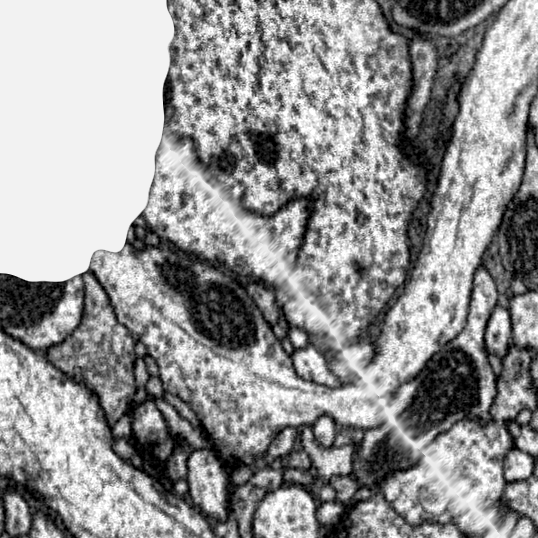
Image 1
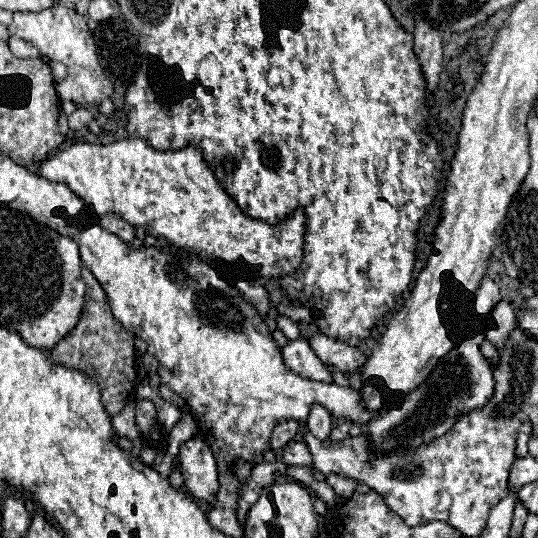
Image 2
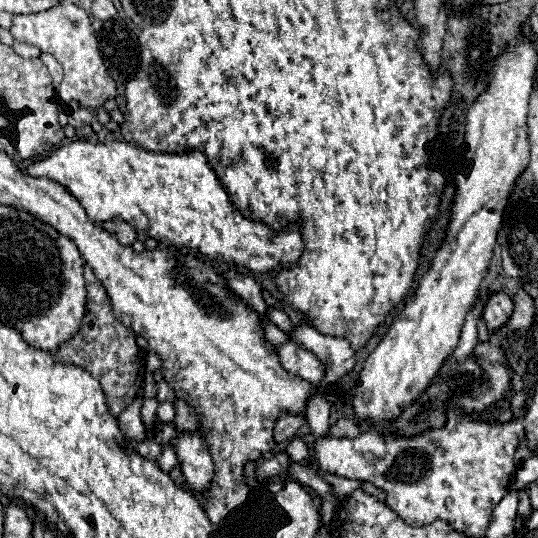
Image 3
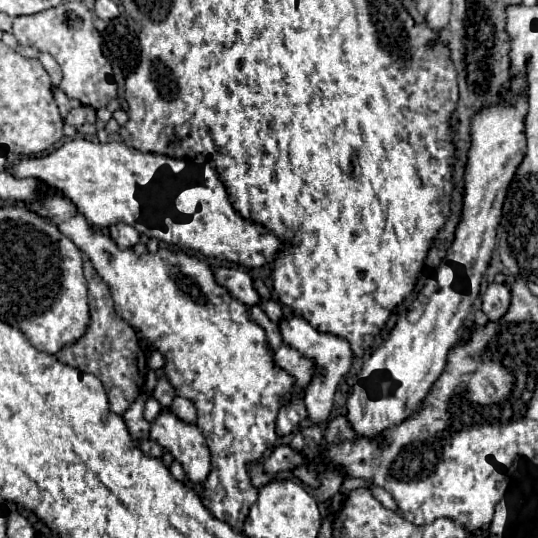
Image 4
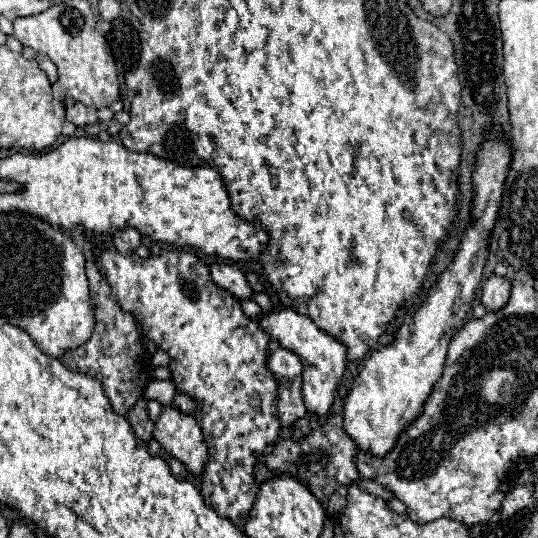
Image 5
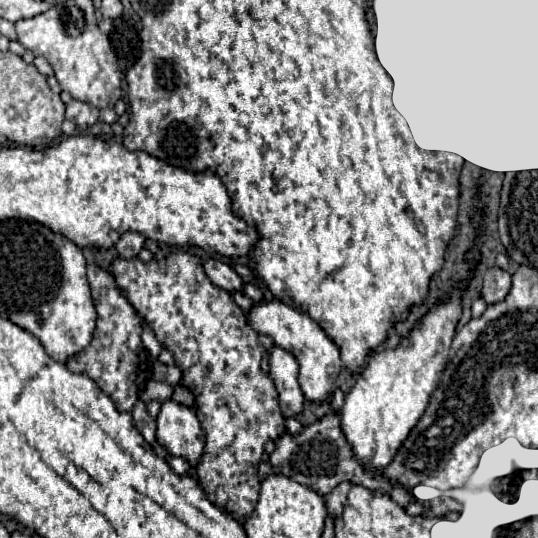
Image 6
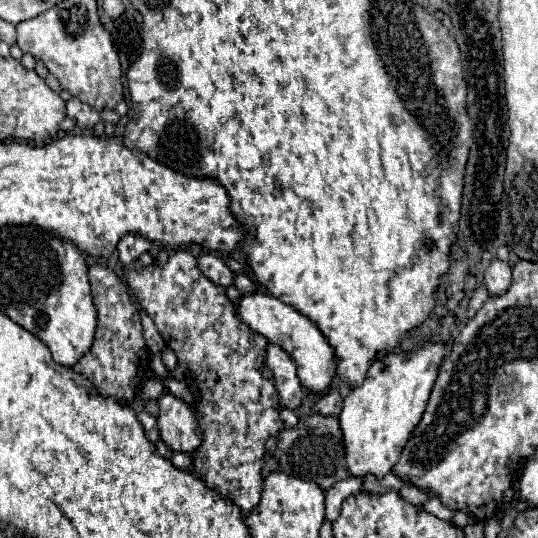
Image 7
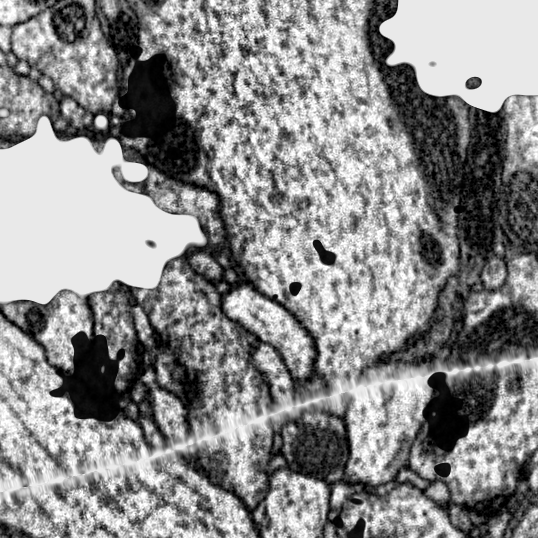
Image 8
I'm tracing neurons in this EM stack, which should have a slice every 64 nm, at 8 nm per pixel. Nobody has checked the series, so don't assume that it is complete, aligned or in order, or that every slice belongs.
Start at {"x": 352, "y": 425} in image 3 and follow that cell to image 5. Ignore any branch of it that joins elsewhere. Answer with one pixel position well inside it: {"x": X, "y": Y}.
{"x": 326, "y": 460}

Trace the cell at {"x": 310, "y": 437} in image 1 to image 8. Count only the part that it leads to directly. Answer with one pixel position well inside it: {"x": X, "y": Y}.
{"x": 522, "y": 378}

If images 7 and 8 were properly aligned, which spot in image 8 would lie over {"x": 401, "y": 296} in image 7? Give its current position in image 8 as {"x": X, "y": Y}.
{"x": 396, "y": 297}

